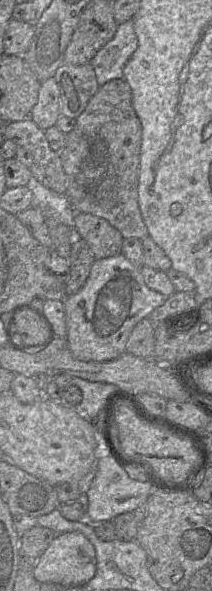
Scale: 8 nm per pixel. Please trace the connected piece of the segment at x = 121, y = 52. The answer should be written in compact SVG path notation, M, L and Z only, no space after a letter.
M133 21L119 24L114 37L90 61L99 86L111 80L124 79L123 69L137 46Z

